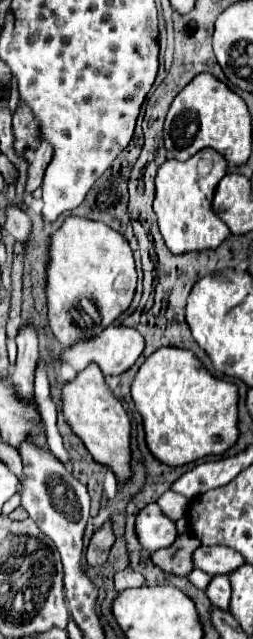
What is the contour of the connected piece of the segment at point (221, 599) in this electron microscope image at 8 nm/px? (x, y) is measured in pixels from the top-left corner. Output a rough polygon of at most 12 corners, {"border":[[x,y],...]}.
{"border":[[216,575],[206,593],[216,609],[228,611],[228,575]]}

